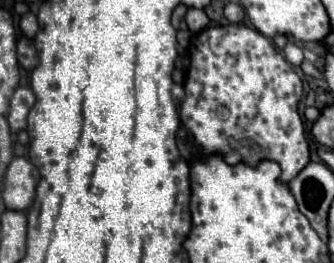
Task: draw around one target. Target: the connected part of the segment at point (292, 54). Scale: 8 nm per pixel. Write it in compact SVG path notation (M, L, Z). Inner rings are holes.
M287 43L285 49L283 49L283 53L285 53L285 57L287 57L293 65L301 65L301 61L303 61L303 51L301 51L297 45Z

